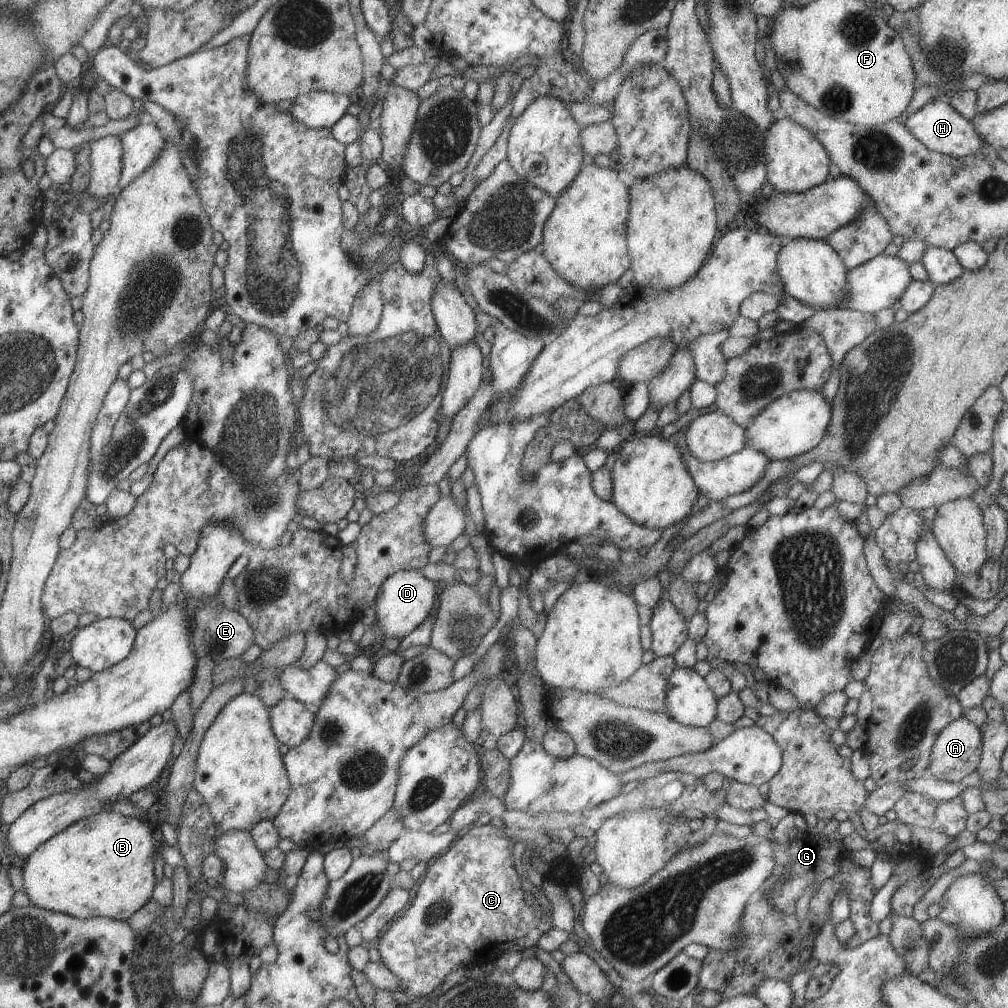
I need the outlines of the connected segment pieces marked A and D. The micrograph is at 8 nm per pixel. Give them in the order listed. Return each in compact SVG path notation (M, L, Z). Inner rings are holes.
M959 716L935 738L929 764L932 776L958 784L961 778L976 771L981 750L981 730Z
M399 570L391 574L377 592L374 600L377 628L388 638L402 638L425 621L432 609L436 584L427 580L418 570Z

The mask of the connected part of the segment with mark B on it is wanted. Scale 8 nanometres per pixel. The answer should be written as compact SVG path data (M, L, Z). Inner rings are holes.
M112 811L97 812L91 814L87 818L77 820L73 822L68 828L61 830L58 834L51 836L48 840L45 840L43 844L37 846L34 852L31 852L26 859L24 859L24 865L22 866L22 878L23 878L23 891L29 899L30 905L37 906L52 912L62 913L75 917L81 920L87 920L89 918L109 918L109 920L127 921L141 906L144 906L152 898L152 892L155 888L155 874L153 873L152 857L155 851L156 842L152 836L153 826L145 824L143 818L139 821L137 817L131 818L127 816L121 816L119 813Z

